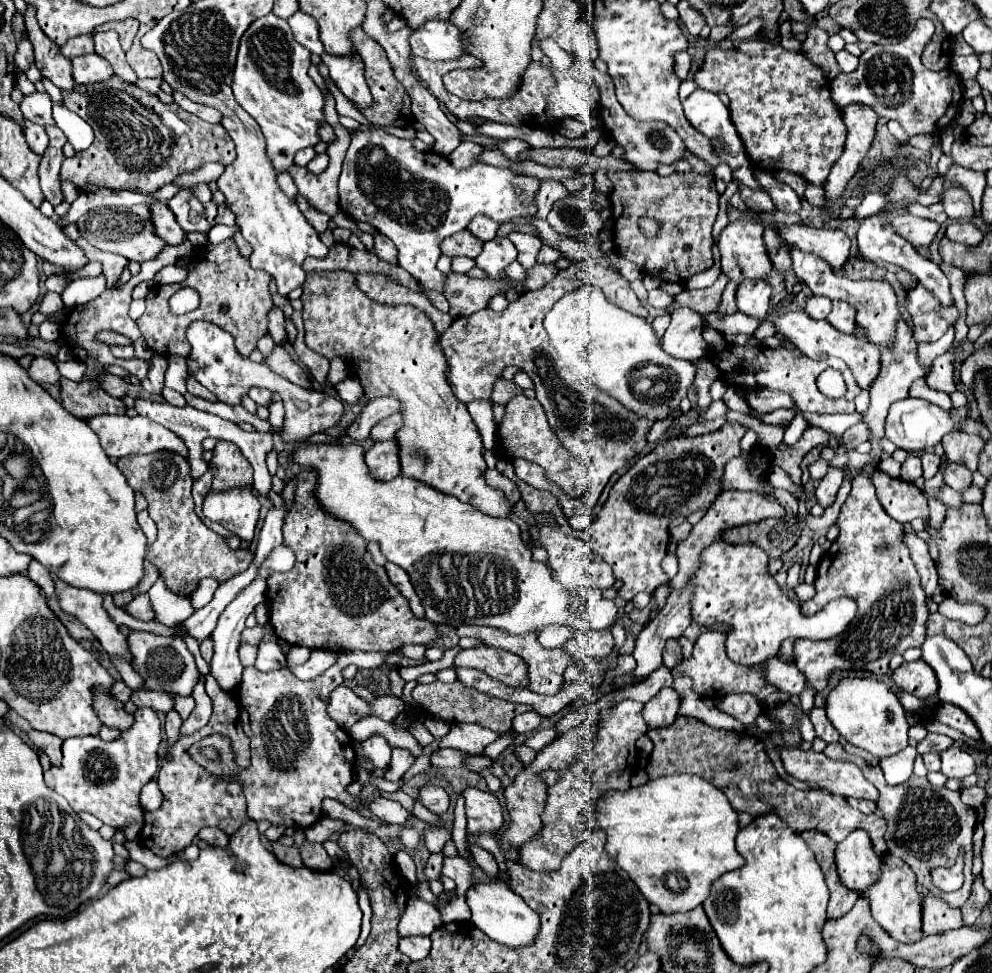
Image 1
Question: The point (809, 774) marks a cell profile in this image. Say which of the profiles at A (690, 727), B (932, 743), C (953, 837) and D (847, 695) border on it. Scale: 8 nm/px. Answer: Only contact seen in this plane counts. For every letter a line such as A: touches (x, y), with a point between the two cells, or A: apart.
A: touches (829, 792)
B: apart
C: touches (859, 768)
D: apart

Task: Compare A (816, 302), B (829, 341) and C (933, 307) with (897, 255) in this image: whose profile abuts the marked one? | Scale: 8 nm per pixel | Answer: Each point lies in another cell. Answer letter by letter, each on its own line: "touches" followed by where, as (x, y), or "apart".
A: apart
B: apart
C: touches (933, 294)

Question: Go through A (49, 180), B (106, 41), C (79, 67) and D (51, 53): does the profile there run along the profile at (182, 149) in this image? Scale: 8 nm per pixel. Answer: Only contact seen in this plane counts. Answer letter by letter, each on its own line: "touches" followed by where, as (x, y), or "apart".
A: touches (60, 168)
B: touches (123, 79)
C: touches (94, 82)
D: touches (70, 90)

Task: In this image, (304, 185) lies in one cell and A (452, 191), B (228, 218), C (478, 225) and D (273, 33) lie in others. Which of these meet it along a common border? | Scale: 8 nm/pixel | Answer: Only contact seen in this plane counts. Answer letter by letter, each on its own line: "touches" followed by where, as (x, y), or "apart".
A: touches (340, 172)
B: apart
C: apart
D: touches (322, 89)

